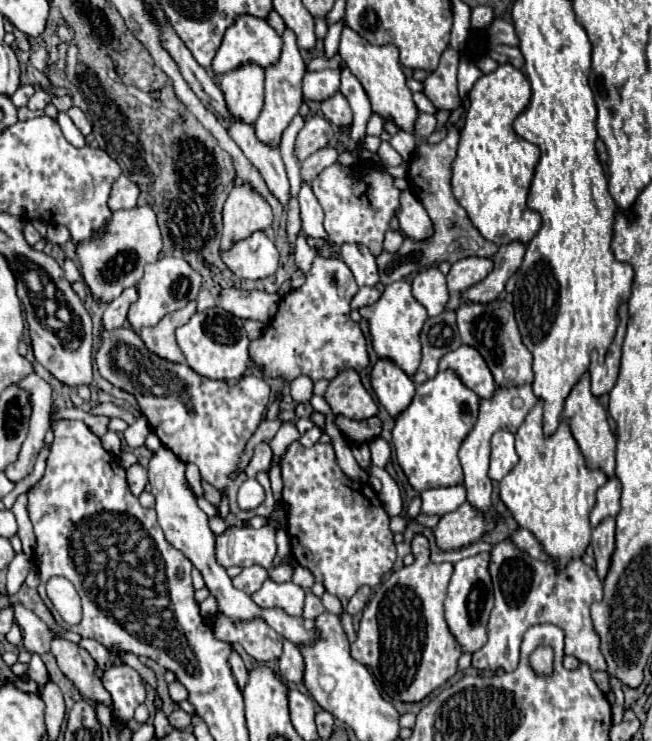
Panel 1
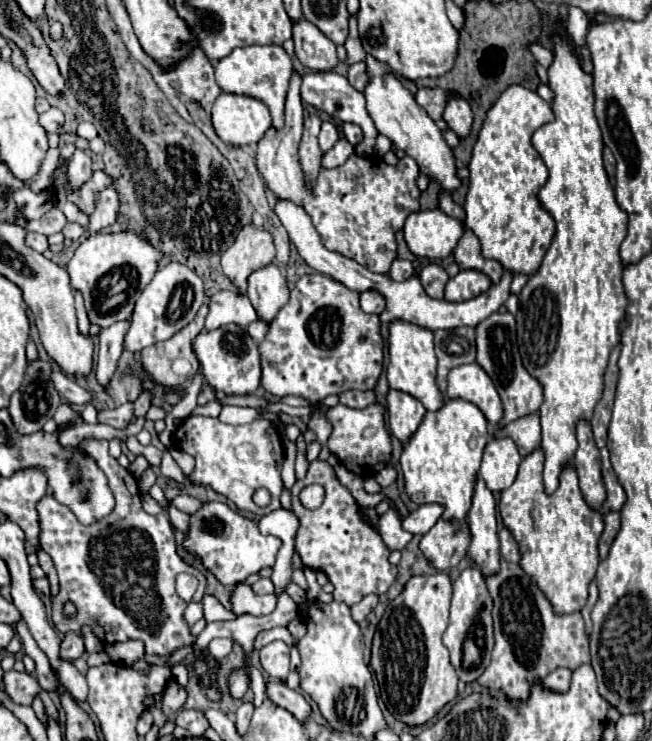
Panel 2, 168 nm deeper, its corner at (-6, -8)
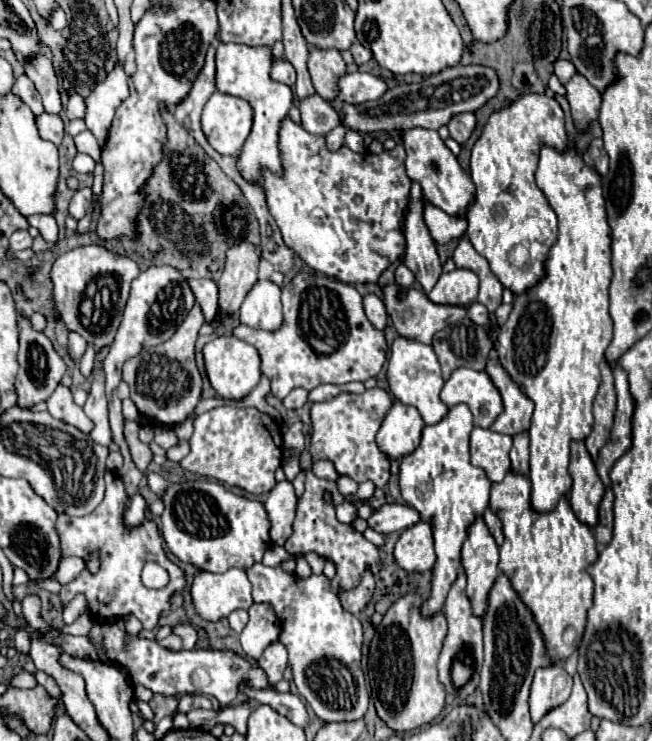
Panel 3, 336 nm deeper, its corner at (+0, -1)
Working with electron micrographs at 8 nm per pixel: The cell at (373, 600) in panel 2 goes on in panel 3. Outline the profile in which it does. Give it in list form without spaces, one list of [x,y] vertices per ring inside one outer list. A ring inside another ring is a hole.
[[[366,571],[360,583],[354,589],[338,593],[338,599],[346,611],[350,611],[352,615],[358,615],[366,607],[366,603],[372,599],[372,595],[374,595],[374,575]]]

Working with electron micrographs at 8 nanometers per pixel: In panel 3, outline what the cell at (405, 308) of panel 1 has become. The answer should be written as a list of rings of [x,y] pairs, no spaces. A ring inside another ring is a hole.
[[[398,337],[390,347],[388,383],[394,399],[408,407],[416,407],[426,425],[434,425],[442,421],[444,415],[448,413],[448,407],[440,401],[440,391],[444,387],[440,363],[430,345],[420,345],[418,341],[408,341],[404,337]]]

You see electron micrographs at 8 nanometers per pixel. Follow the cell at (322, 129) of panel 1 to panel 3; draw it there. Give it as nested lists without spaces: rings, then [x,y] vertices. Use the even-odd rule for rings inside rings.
[[[318,93],[298,101],[302,115],[302,127],[314,135],[328,135],[336,127],[336,109],[324,101]]]

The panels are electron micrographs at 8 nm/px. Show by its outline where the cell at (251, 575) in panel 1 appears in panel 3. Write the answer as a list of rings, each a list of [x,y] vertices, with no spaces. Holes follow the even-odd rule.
[[[262,563],[248,567],[246,575],[254,587],[254,603],[270,605],[280,623],[278,641],[286,647],[294,683],[314,713],[326,723],[364,717],[368,691],[360,666],[363,626],[358,617],[340,605],[336,593],[330,589],[330,579],[314,573],[302,579],[296,573],[284,573],[280,567],[266,567]]]

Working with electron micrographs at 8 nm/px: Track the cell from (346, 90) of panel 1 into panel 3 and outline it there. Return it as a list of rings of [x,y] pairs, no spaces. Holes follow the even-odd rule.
[[[354,43],[350,51],[352,51],[352,55],[354,55],[354,61],[356,61],[356,65],[362,65],[362,63],[368,63],[368,61],[372,59],[372,51],[370,51],[368,47],[360,45],[360,43]]]

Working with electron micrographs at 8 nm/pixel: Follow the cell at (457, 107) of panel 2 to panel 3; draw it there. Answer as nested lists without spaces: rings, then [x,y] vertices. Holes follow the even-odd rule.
[[[460,113],[460,115],[452,117],[452,121],[448,123],[450,137],[460,145],[464,145],[470,139],[474,127],[476,127],[476,117],[472,113]]]

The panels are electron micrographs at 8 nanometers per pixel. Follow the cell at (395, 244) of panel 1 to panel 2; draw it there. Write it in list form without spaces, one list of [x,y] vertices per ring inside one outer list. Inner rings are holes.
[[[396,258],[394,262],[392,262],[392,268],[390,268],[390,278],[392,280],[406,280],[406,278],[410,278],[414,274],[414,268],[412,268],[412,262],[410,260],[400,260],[400,258]]]

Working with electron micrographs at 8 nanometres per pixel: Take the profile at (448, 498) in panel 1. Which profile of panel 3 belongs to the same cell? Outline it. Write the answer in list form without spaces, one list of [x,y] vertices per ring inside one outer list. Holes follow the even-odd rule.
[[[386,503],[370,515],[368,527],[386,535],[386,533],[394,533],[394,531],[404,531],[418,521],[420,521],[420,515],[410,505]]]

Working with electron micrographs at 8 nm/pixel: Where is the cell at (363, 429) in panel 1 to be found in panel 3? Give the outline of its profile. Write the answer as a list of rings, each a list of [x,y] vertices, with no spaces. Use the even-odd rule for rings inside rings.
[[[366,389],[362,395],[340,393],[328,401],[318,401],[312,405],[312,437],[310,437],[310,455],[312,461],[328,459],[334,463],[338,475],[348,475],[356,483],[372,481],[378,489],[384,487],[390,479],[390,463],[380,453],[374,437],[380,429],[382,419],[390,411],[394,397],[380,389]]]

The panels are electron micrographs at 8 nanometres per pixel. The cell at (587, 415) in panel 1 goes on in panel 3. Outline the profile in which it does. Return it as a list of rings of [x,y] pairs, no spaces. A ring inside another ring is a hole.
[[[582,441],[572,443],[572,459],[568,471],[572,475],[572,491],[568,503],[580,523],[594,527],[598,523],[598,505],[604,495],[604,485]]]

